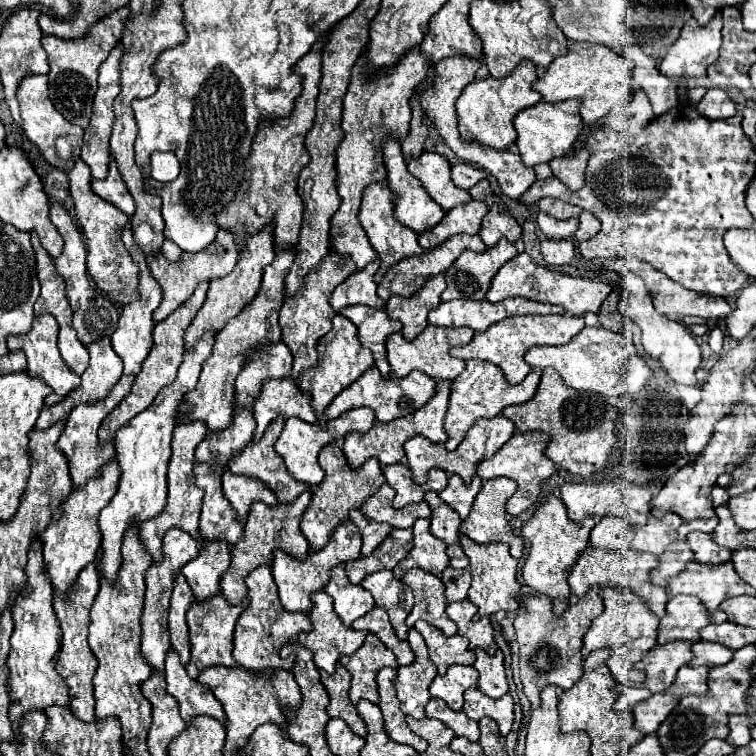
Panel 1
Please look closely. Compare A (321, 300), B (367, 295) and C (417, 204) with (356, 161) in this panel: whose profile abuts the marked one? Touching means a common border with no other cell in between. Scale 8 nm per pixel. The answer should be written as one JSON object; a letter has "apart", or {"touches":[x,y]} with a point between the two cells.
{"A":{"touches":[345,260]},"B":{"touches":[366,265]},"C":{"touches":[383,156]}}

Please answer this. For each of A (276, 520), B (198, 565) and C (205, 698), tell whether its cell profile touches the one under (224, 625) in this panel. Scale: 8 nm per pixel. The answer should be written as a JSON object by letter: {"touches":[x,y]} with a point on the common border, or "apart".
{"A":{"touches":[230,603]},"B":{"touches":[206,599]},"C":{"touches":[188,674]}}

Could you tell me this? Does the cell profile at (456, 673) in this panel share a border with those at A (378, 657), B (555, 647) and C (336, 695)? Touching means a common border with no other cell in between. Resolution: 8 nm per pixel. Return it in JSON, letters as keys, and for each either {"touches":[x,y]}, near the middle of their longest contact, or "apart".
{"A":"apart","B":"apart","C":"apart"}

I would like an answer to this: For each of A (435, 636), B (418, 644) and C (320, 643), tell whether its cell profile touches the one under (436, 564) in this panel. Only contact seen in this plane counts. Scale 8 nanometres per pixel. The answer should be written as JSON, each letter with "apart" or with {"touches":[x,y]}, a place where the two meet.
{"A":"apart","B":"apart","C":"apart"}

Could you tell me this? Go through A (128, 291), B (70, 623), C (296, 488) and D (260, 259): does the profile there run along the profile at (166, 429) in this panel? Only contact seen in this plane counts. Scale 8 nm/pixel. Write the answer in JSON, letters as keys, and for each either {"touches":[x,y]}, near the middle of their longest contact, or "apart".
{"A":"apart","B":{"touches":[95,570]},"C":"apart","D":{"touches":[200,338]}}

